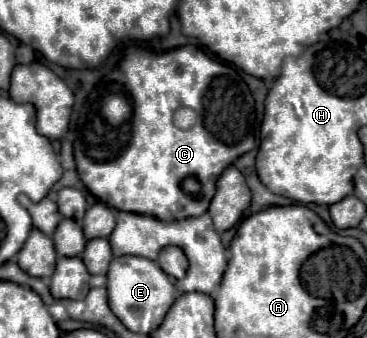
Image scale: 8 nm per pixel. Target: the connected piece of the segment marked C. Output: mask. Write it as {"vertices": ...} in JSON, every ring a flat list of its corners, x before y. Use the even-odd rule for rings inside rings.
{"vertices":[[184,45,184,47,178,47,178,49,172,49,172,51,166,51,166,53,148,53,148,51,138,51,138,49,128,49,122,63,120,63,120,69,118,71,112,71,110,73,110,81,114,87,120,87,122,93,126,95,126,99,130,101,132,105,132,117,126,119,124,123,120,125,110,125,108,121,100,121,100,115,94,115,90,113,90,121,92,123,86,123,84,125,84,131,76,137,74,141,74,157,76,157,76,165,78,165,78,175,82,179,82,183,90,189,92,195,96,195,102,203,106,203,108,207,114,207,118,211,130,211,130,213,140,213,140,215,150,215,150,217,156,217,156,219,162,219,162,221,178,221,178,219,186,219,186,217,198,217,202,213,208,211,208,205,216,193,216,181,218,181,218,175,222,175,222,171,234,161,238,159,240,155,252,151,256,147,256,137,254,137,254,129,252,129,252,115,250,115,250,103,254,103,246,83,242,81,242,77,238,75,238,71,232,67,232,65,226,65,222,61,216,61,216,59,210,59,200,47,196,45]]}

